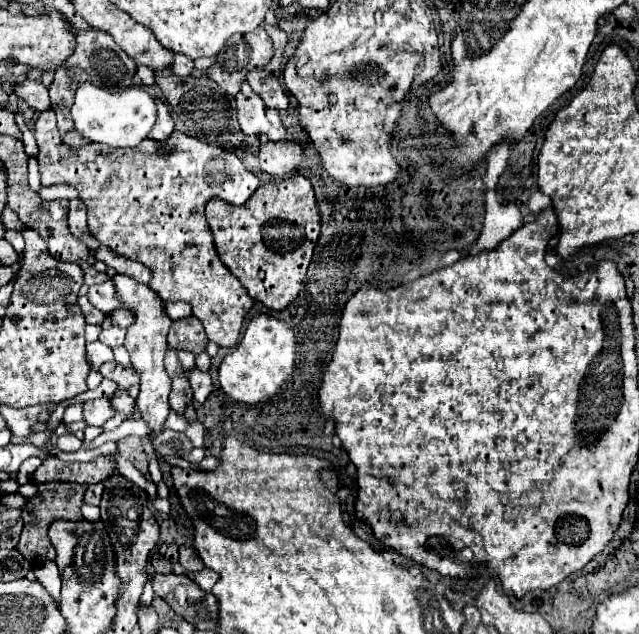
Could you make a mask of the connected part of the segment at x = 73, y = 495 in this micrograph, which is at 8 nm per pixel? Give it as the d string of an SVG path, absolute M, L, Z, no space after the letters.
M39 484L39 494L33 498L27 498L27 504L21 508L21 518L25 522L25 528L21 532L19 538L19 552L23 554L23 558L27 558L27 562L31 562L33 568L39 568L41 564L45 564L49 560L49 538L47 538L47 526L55 520L55 518L67 518L67 520L81 520L81 506L83 506L83 494L87 490L85 484L53 484L53 488L49 488L49 484Z

